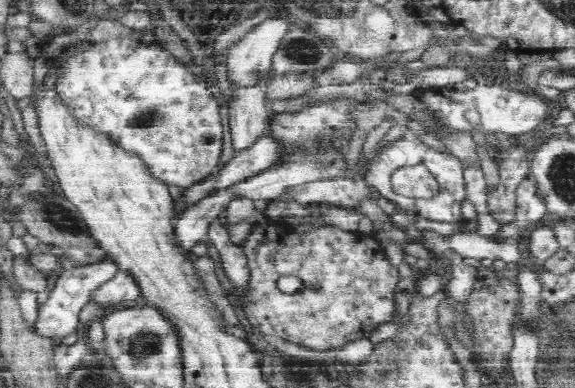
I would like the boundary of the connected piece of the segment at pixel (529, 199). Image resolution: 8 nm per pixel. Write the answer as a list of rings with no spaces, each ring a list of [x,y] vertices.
[[[526,177],[518,185],[516,199],[514,219],[510,223],[503,224],[497,233],[500,242],[508,239],[512,240],[513,237],[519,237],[518,235],[522,236],[522,233],[529,228],[534,228],[543,223],[545,207],[543,201],[537,197],[535,187],[533,187],[533,180],[530,177]]]

